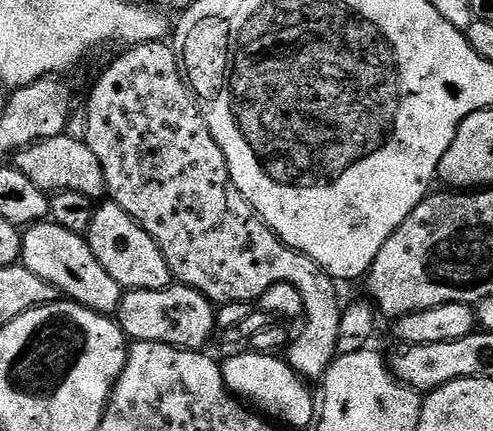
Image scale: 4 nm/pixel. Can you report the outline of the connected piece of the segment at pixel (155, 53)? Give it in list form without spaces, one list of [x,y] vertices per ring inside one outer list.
[[[164,40],[148,41],[142,45],[135,45],[126,48],[126,53],[121,53],[109,65],[109,70],[98,79],[93,85],[93,90],[89,93],[89,110],[85,113],[85,134],[83,140],[87,147],[91,147],[95,159],[99,159],[99,167],[103,169],[105,176],[105,188],[112,204],[123,207],[131,219],[135,219],[155,239],[155,243],[163,251],[164,258],[167,259],[168,267],[173,273],[174,278],[183,285],[191,286],[202,295],[212,301],[215,305],[220,303],[243,303],[245,301],[260,300],[263,291],[273,286],[275,283],[287,283],[299,291],[299,296],[303,299],[305,316],[303,318],[305,326],[301,329],[301,334],[292,338],[291,344],[287,349],[287,360],[289,366],[302,379],[309,377],[324,378],[325,372],[329,369],[329,364],[333,362],[334,357],[338,356],[337,344],[339,343],[339,319],[343,301],[337,298],[338,286],[332,277],[325,273],[317,264],[307,255],[303,255],[294,249],[288,249],[286,245],[270,229],[265,226],[265,222],[258,217],[257,212],[250,207],[247,199],[235,187],[235,183],[229,174],[229,168],[225,162],[223,151],[215,143],[211,131],[201,114],[201,107],[197,104],[197,98],[193,96],[186,78],[183,76],[183,70],[179,60],[179,54],[172,44],[165,45]]]

